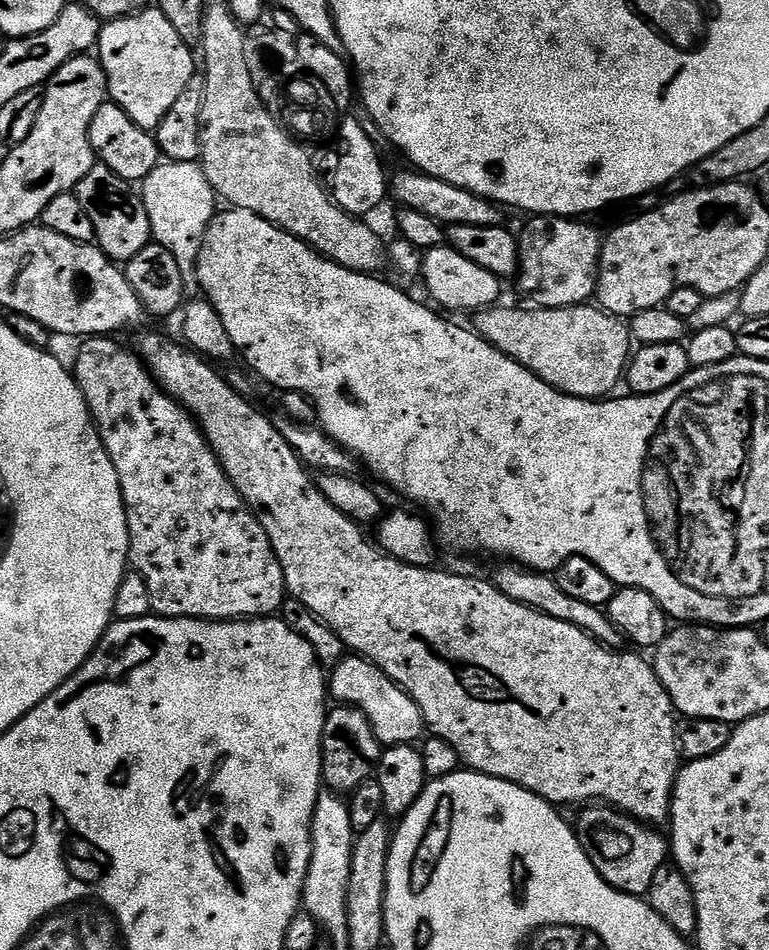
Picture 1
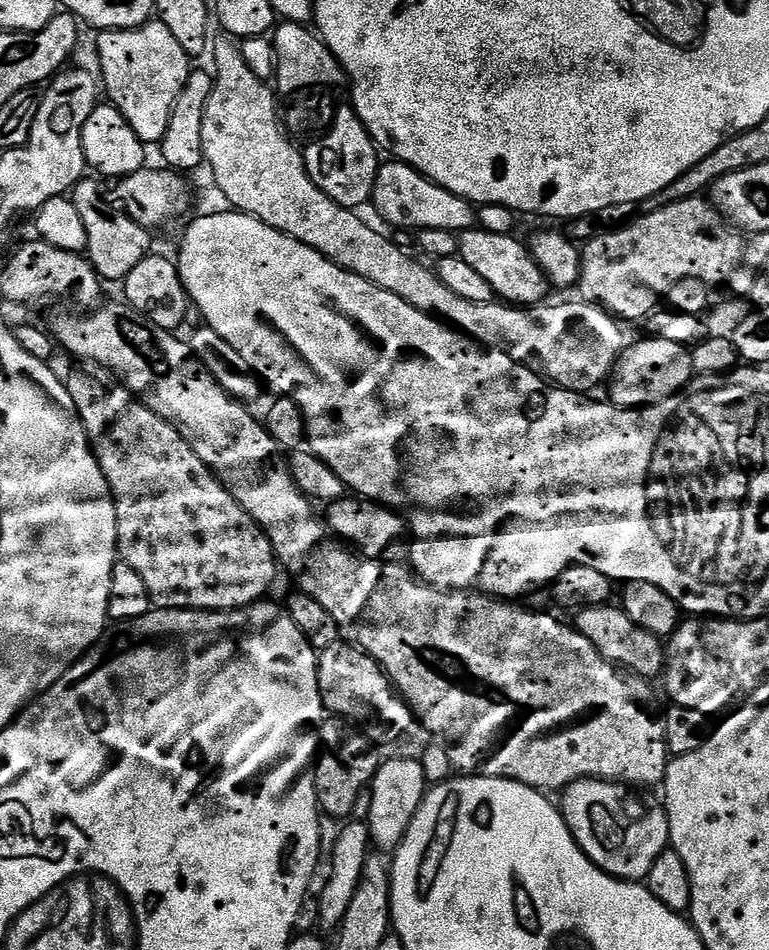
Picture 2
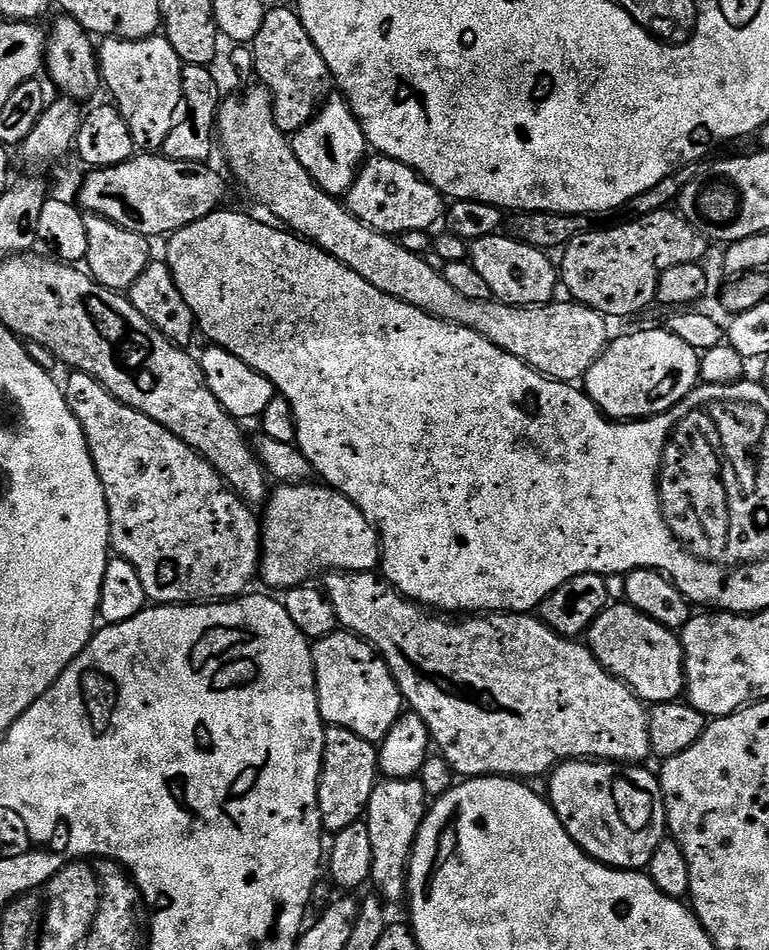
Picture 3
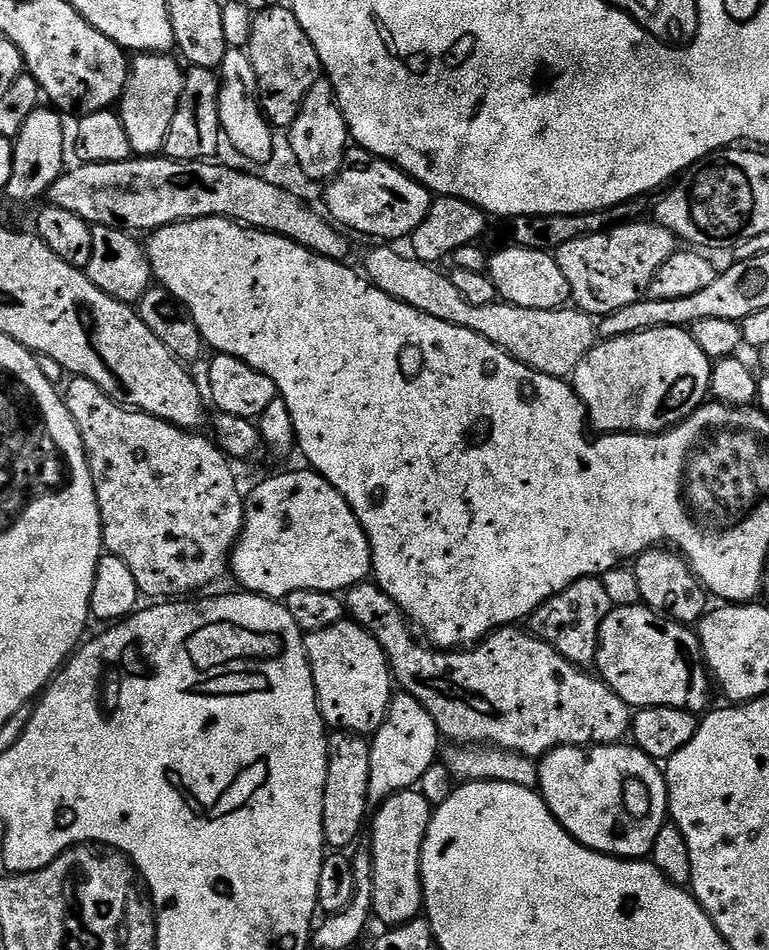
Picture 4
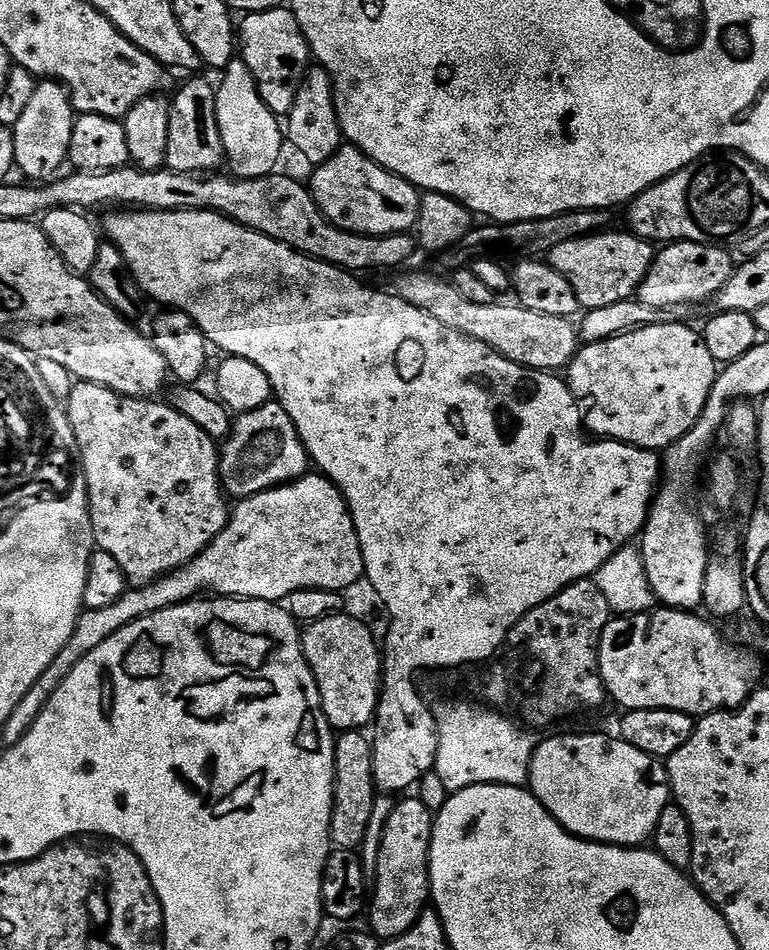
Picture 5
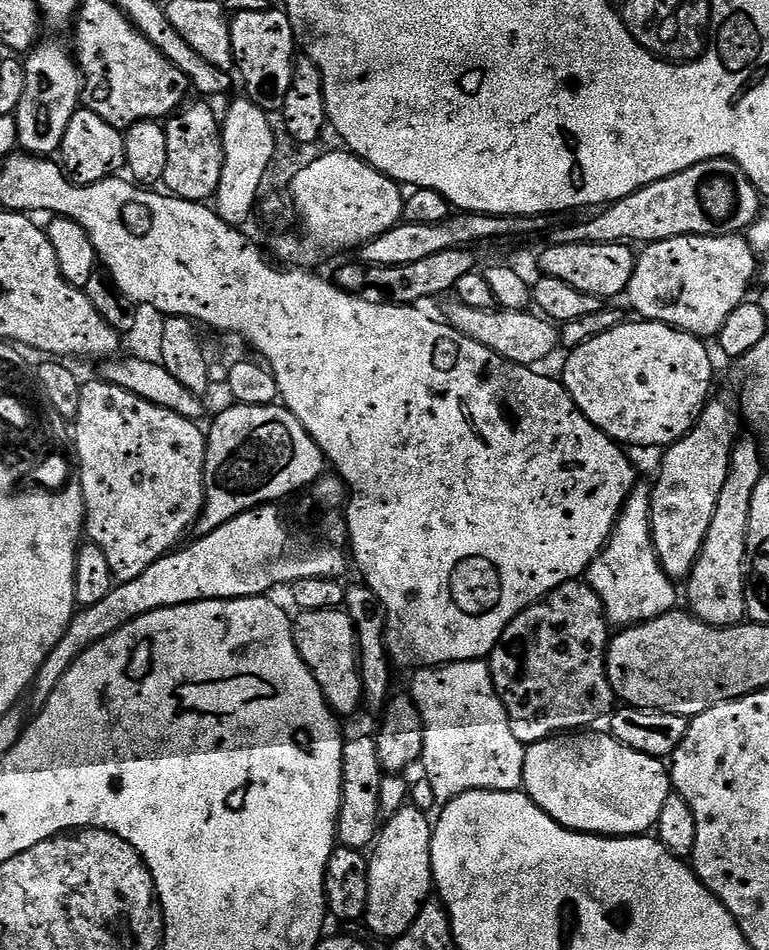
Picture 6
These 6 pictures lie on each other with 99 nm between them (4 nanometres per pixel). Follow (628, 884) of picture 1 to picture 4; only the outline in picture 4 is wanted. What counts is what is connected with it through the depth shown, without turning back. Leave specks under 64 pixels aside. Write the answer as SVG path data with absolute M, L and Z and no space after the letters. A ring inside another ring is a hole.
M628 742L556 748L539 757L538 769L538 791L544 797L548 811L556 815L556 821L579 844L584 844L595 852L618 856L622 860L639 860L651 853L654 838L658 838L658 830L662 830L662 826L670 816L668 783L664 780L661 765L645 754L641 748Z

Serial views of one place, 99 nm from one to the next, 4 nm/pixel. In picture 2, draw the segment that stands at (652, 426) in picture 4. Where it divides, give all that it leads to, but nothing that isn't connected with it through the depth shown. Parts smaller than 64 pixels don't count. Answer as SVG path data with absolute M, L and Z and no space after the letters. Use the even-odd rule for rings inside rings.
M643 338L637 344L629 343L612 367L607 381L607 399L618 408L645 408L647 404L660 404L666 398L681 392L693 379L691 351L678 342Z

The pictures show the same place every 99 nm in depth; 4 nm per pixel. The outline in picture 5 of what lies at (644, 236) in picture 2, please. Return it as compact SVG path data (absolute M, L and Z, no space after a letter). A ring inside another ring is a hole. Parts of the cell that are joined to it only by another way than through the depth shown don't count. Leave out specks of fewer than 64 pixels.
M605 230L595 236L574 238L574 242L562 242L548 253L547 263L552 265L578 294L581 309L591 310L598 306L614 306L614 302L631 300L639 293L640 283L652 269L654 248L651 243L632 235L627 230Z

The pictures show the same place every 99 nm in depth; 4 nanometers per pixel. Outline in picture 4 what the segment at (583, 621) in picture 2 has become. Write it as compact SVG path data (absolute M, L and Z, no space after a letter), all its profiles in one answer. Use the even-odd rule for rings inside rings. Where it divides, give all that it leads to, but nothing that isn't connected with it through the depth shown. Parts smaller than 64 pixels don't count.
M643 603L631 604L625 608L613 607L609 612L598 634L594 668L600 679L610 686L610 690L614 690L614 694L618 694L618 698L622 698L622 702L626 702L633 710L686 708L693 714L700 714L709 707L710 673L700 649L699 635L689 625L679 624L669 616L661 616Z

